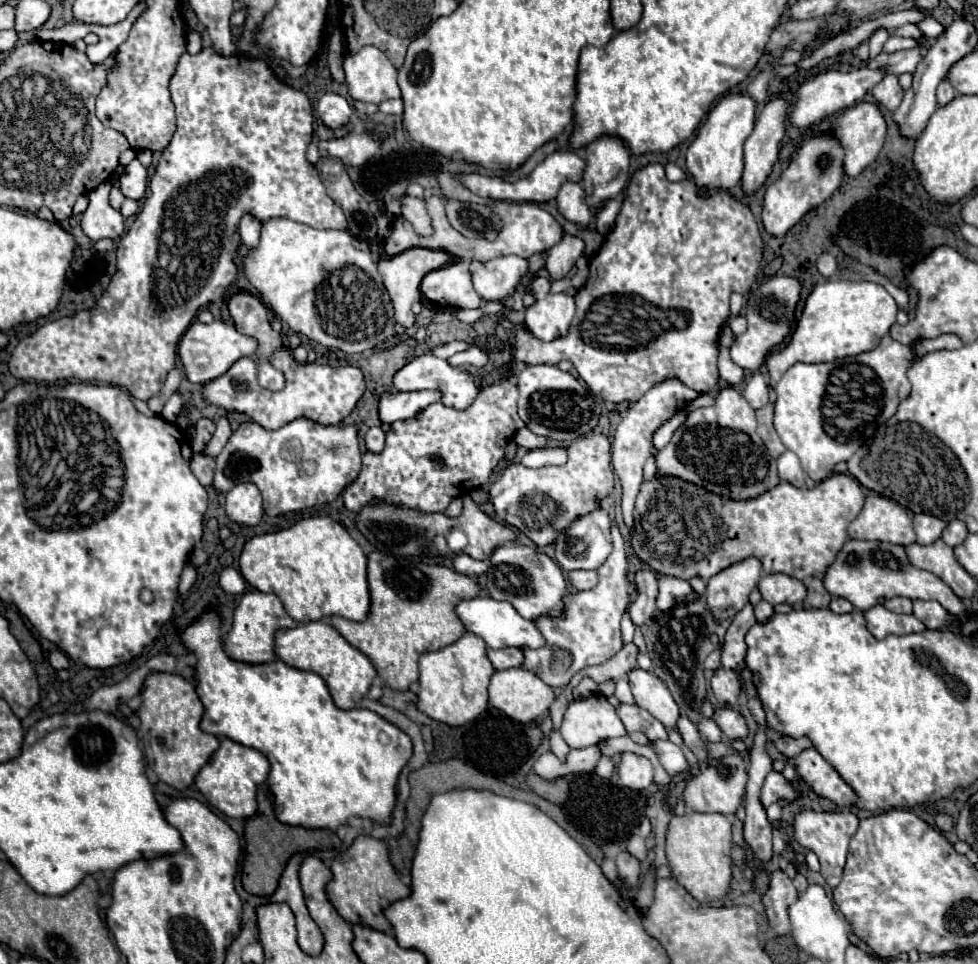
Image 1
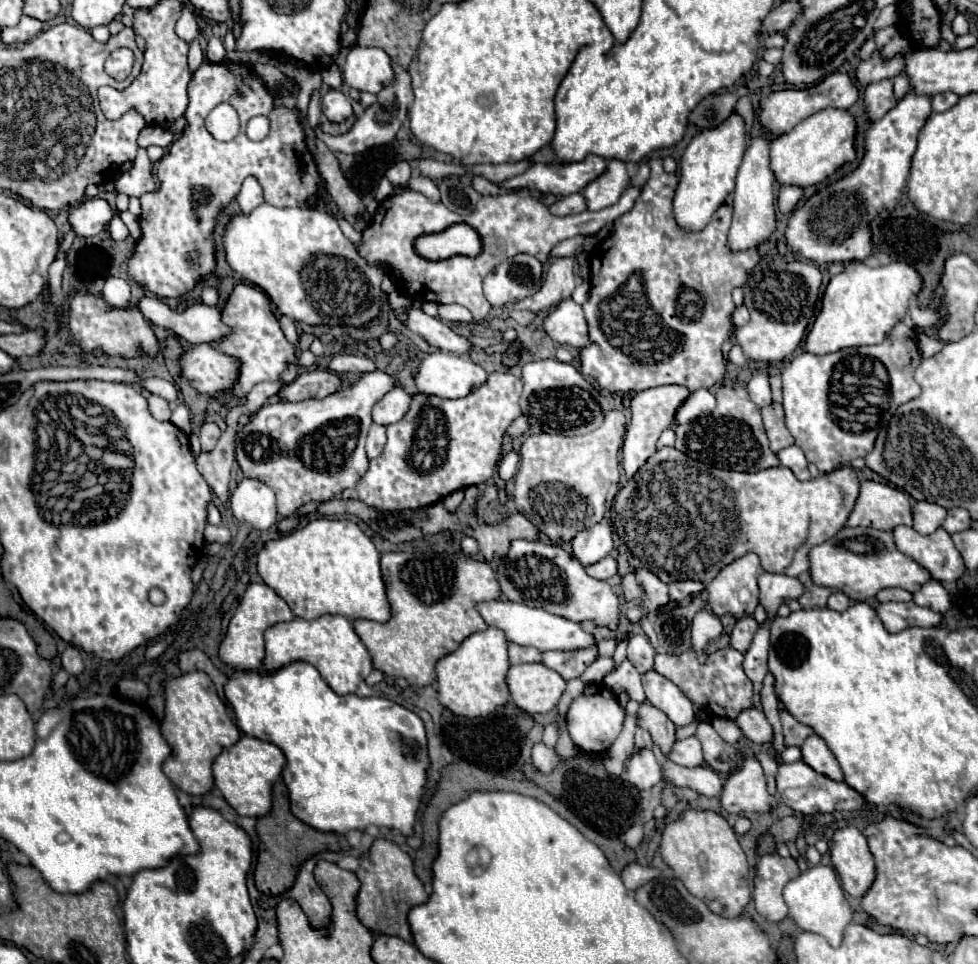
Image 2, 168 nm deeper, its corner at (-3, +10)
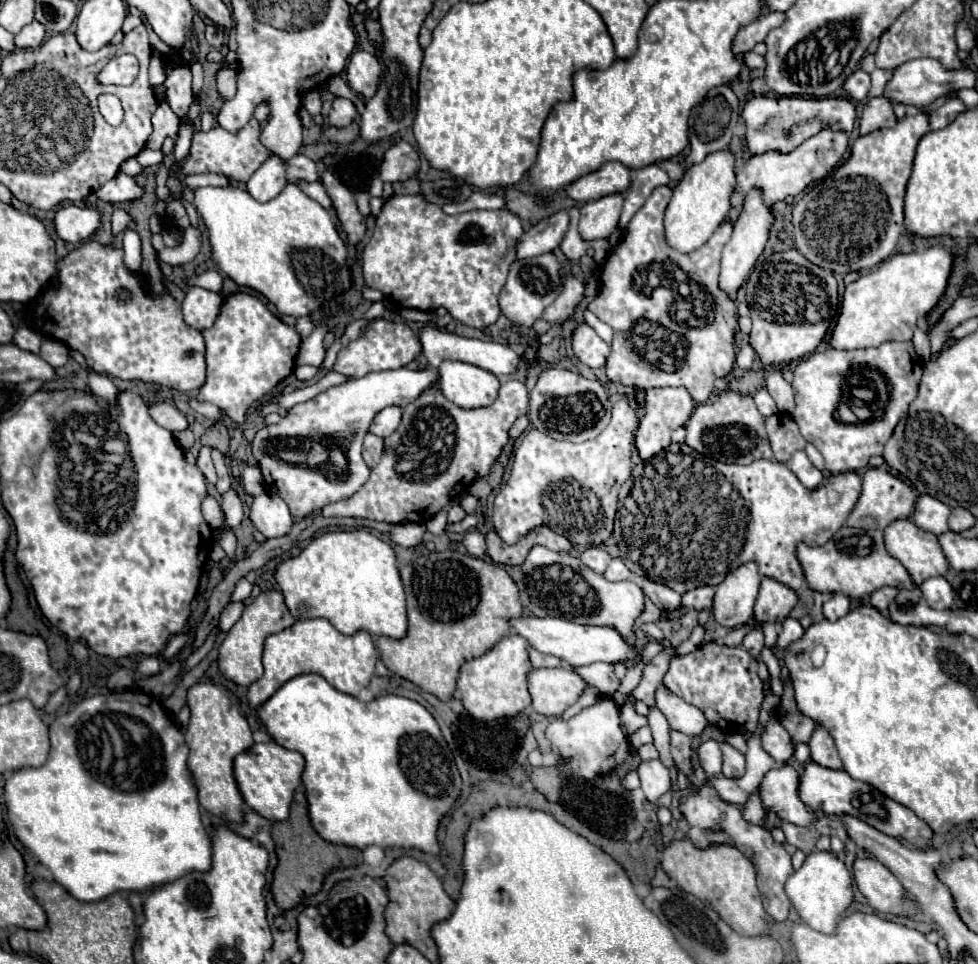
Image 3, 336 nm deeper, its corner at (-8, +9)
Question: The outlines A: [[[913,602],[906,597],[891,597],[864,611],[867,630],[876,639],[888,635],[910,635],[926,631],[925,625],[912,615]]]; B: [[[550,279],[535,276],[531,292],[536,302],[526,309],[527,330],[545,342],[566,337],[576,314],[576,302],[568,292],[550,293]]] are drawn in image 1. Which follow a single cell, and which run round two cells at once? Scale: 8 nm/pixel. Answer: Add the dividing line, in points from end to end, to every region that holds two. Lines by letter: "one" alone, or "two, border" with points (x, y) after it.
A: two, border (882, 603), (884, 607), (893, 612), (911, 614)
B: one

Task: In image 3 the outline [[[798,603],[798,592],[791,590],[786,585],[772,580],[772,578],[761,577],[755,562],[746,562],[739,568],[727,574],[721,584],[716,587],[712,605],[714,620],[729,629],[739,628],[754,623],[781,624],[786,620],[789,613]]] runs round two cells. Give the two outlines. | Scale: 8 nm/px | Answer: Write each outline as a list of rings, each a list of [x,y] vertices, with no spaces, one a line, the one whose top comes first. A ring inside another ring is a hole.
[[[746,562],[727,574],[716,587],[712,605],[714,620],[729,629],[753,625],[753,611],[761,574],[755,562]]]
[[[762,577],[760,590],[757,595],[753,619],[754,623],[781,624],[798,603],[798,592],[786,585]]]

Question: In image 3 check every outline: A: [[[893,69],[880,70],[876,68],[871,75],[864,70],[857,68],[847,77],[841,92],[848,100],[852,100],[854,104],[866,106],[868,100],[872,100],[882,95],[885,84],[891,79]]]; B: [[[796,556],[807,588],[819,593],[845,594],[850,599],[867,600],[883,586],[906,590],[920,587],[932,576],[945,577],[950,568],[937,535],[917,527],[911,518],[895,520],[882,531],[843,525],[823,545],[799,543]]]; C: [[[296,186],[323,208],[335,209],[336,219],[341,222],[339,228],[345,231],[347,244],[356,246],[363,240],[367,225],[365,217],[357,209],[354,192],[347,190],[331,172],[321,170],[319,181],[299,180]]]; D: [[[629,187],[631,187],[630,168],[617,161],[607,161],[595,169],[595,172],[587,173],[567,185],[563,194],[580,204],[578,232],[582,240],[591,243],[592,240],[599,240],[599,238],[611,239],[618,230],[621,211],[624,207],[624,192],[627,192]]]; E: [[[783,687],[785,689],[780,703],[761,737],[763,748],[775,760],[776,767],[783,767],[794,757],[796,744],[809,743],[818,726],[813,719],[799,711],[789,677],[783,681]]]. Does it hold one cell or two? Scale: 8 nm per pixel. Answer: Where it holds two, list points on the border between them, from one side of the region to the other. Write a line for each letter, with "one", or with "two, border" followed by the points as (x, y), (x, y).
A: two, border (870, 75), (870, 87), (863, 103)
B: two, border (882, 530), (884, 548), (902, 565), (916, 585)
C: two, border (321, 180), (327, 194), (332, 207)
D: two, border (623, 195), (611, 193), (580, 204)
E: two, border (773, 717), (782, 725), (794, 745)

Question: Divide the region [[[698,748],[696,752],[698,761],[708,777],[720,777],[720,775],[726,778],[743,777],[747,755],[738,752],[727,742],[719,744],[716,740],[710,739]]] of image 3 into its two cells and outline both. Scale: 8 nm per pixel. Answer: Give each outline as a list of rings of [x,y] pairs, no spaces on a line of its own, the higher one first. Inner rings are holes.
[[[710,739],[703,742],[698,748],[696,752],[698,761],[708,777],[720,777],[722,775],[723,753],[719,742]]]
[[[725,741],[720,744],[720,747],[723,753],[722,776],[726,776],[726,778],[743,777],[747,755],[738,752],[737,749],[735,750],[733,746]]]

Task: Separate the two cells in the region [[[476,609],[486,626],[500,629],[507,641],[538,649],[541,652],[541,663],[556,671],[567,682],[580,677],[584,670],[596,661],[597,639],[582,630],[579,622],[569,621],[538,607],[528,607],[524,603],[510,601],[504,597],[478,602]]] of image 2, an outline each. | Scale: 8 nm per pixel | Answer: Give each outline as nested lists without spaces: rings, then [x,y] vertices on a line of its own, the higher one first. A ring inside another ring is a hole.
[[[501,597],[491,601],[481,601],[476,605],[480,616],[486,622],[486,626],[496,627],[504,633],[507,641],[518,645],[530,646],[543,651],[575,651],[581,648],[596,645],[597,639],[589,632],[580,628],[579,622],[551,615],[538,607],[528,607],[524,603],[510,601]]]
[[[589,646],[575,651],[543,651],[541,663],[561,675],[567,682],[580,677],[590,664],[596,661],[597,646]]]

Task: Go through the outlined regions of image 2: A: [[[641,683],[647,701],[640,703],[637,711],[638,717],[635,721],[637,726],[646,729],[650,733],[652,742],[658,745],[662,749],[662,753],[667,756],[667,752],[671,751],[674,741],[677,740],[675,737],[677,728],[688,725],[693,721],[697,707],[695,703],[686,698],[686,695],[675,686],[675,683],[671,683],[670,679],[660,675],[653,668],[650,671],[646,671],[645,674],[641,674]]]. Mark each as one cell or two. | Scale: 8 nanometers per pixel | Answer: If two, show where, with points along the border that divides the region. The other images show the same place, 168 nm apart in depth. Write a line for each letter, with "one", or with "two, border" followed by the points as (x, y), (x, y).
A: two, border (646, 701), (661, 710), (677, 727)

